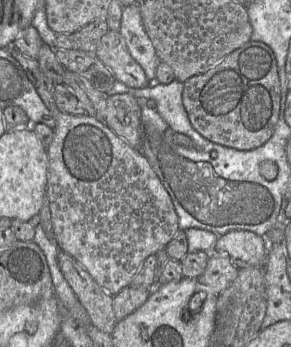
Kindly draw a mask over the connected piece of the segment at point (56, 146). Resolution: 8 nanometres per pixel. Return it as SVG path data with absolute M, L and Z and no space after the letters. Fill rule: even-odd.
M44 74L34 86L56 120L54 137L47 148L46 197L51 212L52 236L60 251L72 256L99 286L114 296L129 286L145 259L165 249L179 230L174 204L141 151L129 146L98 119L59 110L54 100L55 84Z

